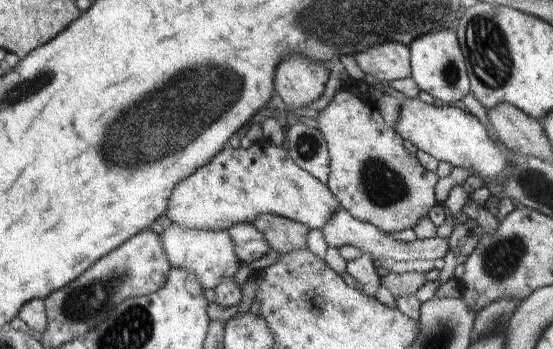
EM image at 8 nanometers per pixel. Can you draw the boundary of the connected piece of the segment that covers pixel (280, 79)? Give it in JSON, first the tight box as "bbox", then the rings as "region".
{"bbox":[274,55,329,109],"region":[[[289,55],[277,65],[274,88],[289,109],[304,108],[314,100],[320,101],[329,73],[322,63],[316,64],[302,55]]]}

